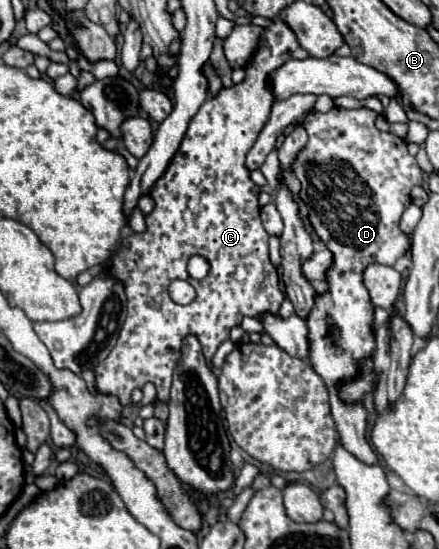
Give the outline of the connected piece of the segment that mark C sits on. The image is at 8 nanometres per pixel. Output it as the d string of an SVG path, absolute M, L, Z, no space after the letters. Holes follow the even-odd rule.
M282 19L270 23L268 29L262 31L258 49L254 51L250 63L244 67L246 77L242 83L232 85L228 89L218 91L218 95L208 97L200 111L192 117L188 131L180 143L178 153L174 155L166 173L156 181L150 197L154 199L154 211L146 217L144 233L130 233L120 241L118 251L112 257L112 275L118 277L128 295L128 317L120 331L118 343L110 351L110 355L96 365L96 385L100 393L116 395L122 405L130 405L130 393L136 387L144 387L144 383L154 383L160 401L168 401L172 371L180 359L182 339L188 333L198 335L204 355L210 363L216 347L228 339L230 329L240 325L242 317L258 317L264 311L278 313L284 295L280 291L280 279L276 267L268 257L268 233L260 221L260 205L258 195L260 187L252 183L250 171L244 165L244 157L258 139L262 127L270 117L270 107L274 103L274 95L270 91L270 83L266 83L266 75L276 71L286 63L286 59L304 59L308 53L300 47L294 31ZM190 255L202 255L210 263L210 273L202 281L190 279L186 273L186 261ZM174 279L184 279L194 285L196 299L190 305L176 305L168 297L168 285Z

